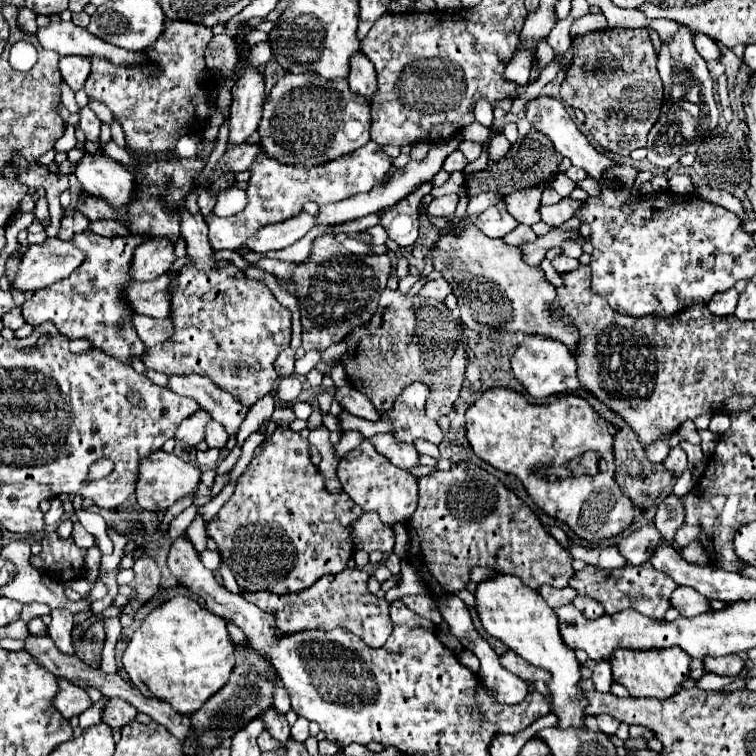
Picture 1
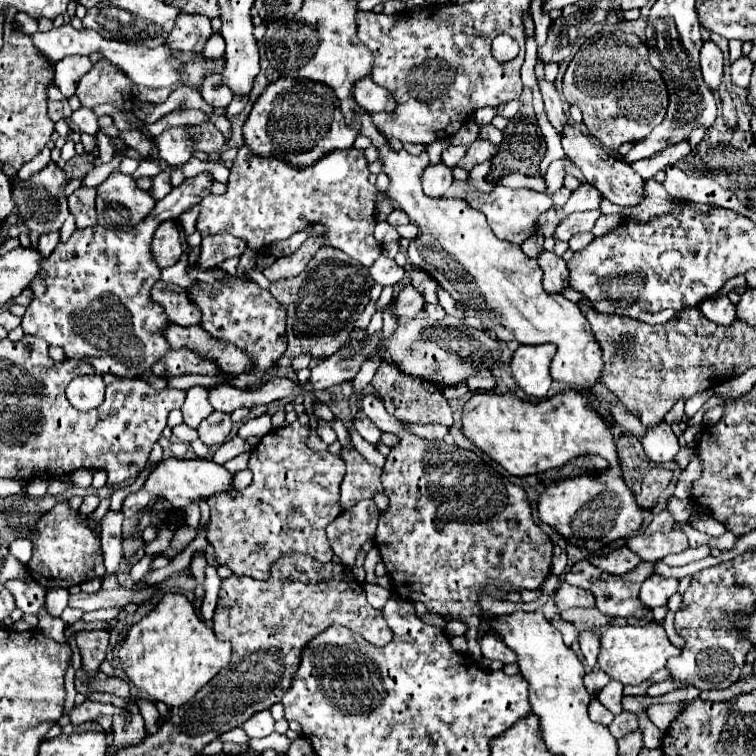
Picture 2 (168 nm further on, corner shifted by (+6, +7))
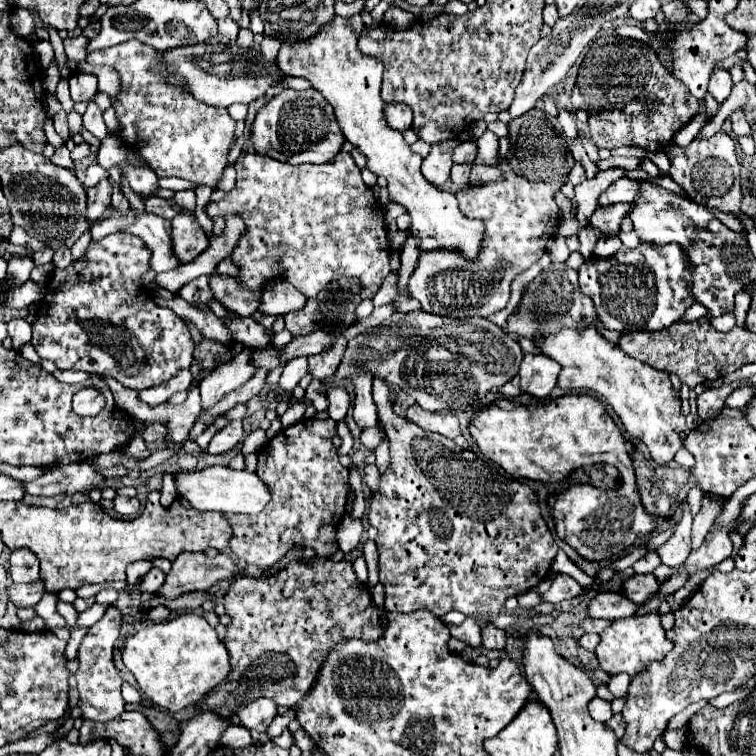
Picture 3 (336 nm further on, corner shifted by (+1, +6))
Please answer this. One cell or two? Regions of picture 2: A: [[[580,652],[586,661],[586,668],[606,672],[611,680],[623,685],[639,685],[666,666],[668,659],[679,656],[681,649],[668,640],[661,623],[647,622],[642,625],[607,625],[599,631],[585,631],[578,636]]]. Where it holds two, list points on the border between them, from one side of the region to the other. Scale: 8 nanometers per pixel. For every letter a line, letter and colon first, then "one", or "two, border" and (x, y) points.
A: two, border (599, 631), (599, 650), (596, 657), (596, 667)

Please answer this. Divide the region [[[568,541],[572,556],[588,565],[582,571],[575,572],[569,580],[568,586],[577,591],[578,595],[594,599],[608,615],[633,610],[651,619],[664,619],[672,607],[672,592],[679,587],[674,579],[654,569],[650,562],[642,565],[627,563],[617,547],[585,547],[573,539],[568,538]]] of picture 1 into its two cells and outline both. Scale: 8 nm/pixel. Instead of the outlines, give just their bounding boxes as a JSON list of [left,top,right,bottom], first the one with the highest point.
[[568,538,627,571],[568,562,679,620]]

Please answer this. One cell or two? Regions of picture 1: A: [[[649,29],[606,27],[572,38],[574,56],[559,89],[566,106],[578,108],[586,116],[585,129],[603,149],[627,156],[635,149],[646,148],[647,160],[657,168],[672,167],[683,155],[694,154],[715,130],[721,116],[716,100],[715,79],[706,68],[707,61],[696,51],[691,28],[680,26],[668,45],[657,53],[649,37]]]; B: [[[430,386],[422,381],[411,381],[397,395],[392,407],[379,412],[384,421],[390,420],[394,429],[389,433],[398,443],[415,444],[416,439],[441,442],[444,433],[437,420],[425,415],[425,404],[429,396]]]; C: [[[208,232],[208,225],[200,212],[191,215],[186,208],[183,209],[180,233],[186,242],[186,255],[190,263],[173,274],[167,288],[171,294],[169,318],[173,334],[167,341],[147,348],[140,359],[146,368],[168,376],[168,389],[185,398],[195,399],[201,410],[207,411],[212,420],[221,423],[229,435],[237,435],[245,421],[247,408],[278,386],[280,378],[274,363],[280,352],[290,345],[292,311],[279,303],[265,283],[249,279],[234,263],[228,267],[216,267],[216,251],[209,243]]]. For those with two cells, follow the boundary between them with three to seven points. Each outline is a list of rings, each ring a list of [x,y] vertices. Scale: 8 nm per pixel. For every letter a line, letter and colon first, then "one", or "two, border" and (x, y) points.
A: two, border (657, 53), (656, 69), (662, 83), (662, 101), (659, 115), (647, 132), (645, 147)
B: one
C: two, border (168, 376), (176, 373), (202, 374), (247, 407)

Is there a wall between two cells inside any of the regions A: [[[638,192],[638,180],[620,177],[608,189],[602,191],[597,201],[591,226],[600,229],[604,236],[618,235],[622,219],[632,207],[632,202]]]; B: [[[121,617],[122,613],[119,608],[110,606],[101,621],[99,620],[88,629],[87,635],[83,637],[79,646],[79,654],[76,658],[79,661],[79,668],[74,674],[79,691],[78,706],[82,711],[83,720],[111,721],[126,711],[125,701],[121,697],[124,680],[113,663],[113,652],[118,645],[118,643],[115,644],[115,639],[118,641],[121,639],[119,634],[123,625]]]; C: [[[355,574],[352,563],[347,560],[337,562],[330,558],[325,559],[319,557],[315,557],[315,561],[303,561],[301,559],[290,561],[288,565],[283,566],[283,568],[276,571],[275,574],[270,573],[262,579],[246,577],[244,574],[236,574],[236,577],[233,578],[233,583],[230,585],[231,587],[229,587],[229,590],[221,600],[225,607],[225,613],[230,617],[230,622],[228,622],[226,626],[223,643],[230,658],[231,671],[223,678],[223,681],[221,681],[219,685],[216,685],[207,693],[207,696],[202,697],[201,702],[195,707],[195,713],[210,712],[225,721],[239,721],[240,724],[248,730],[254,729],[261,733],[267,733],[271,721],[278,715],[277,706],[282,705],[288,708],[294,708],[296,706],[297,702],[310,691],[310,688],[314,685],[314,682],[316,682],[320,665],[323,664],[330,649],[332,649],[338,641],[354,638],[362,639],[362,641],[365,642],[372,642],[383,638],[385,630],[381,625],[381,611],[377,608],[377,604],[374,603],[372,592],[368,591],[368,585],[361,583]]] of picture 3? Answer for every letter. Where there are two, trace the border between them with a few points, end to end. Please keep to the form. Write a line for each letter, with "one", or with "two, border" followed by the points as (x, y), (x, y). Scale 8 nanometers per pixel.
A: two, border (631, 203), (618, 202), (607, 206), (598, 206)
B: one
C: two, border (276, 706), (267, 697), (251, 700), (242, 704), (237, 709), (236, 715), (238, 720)

